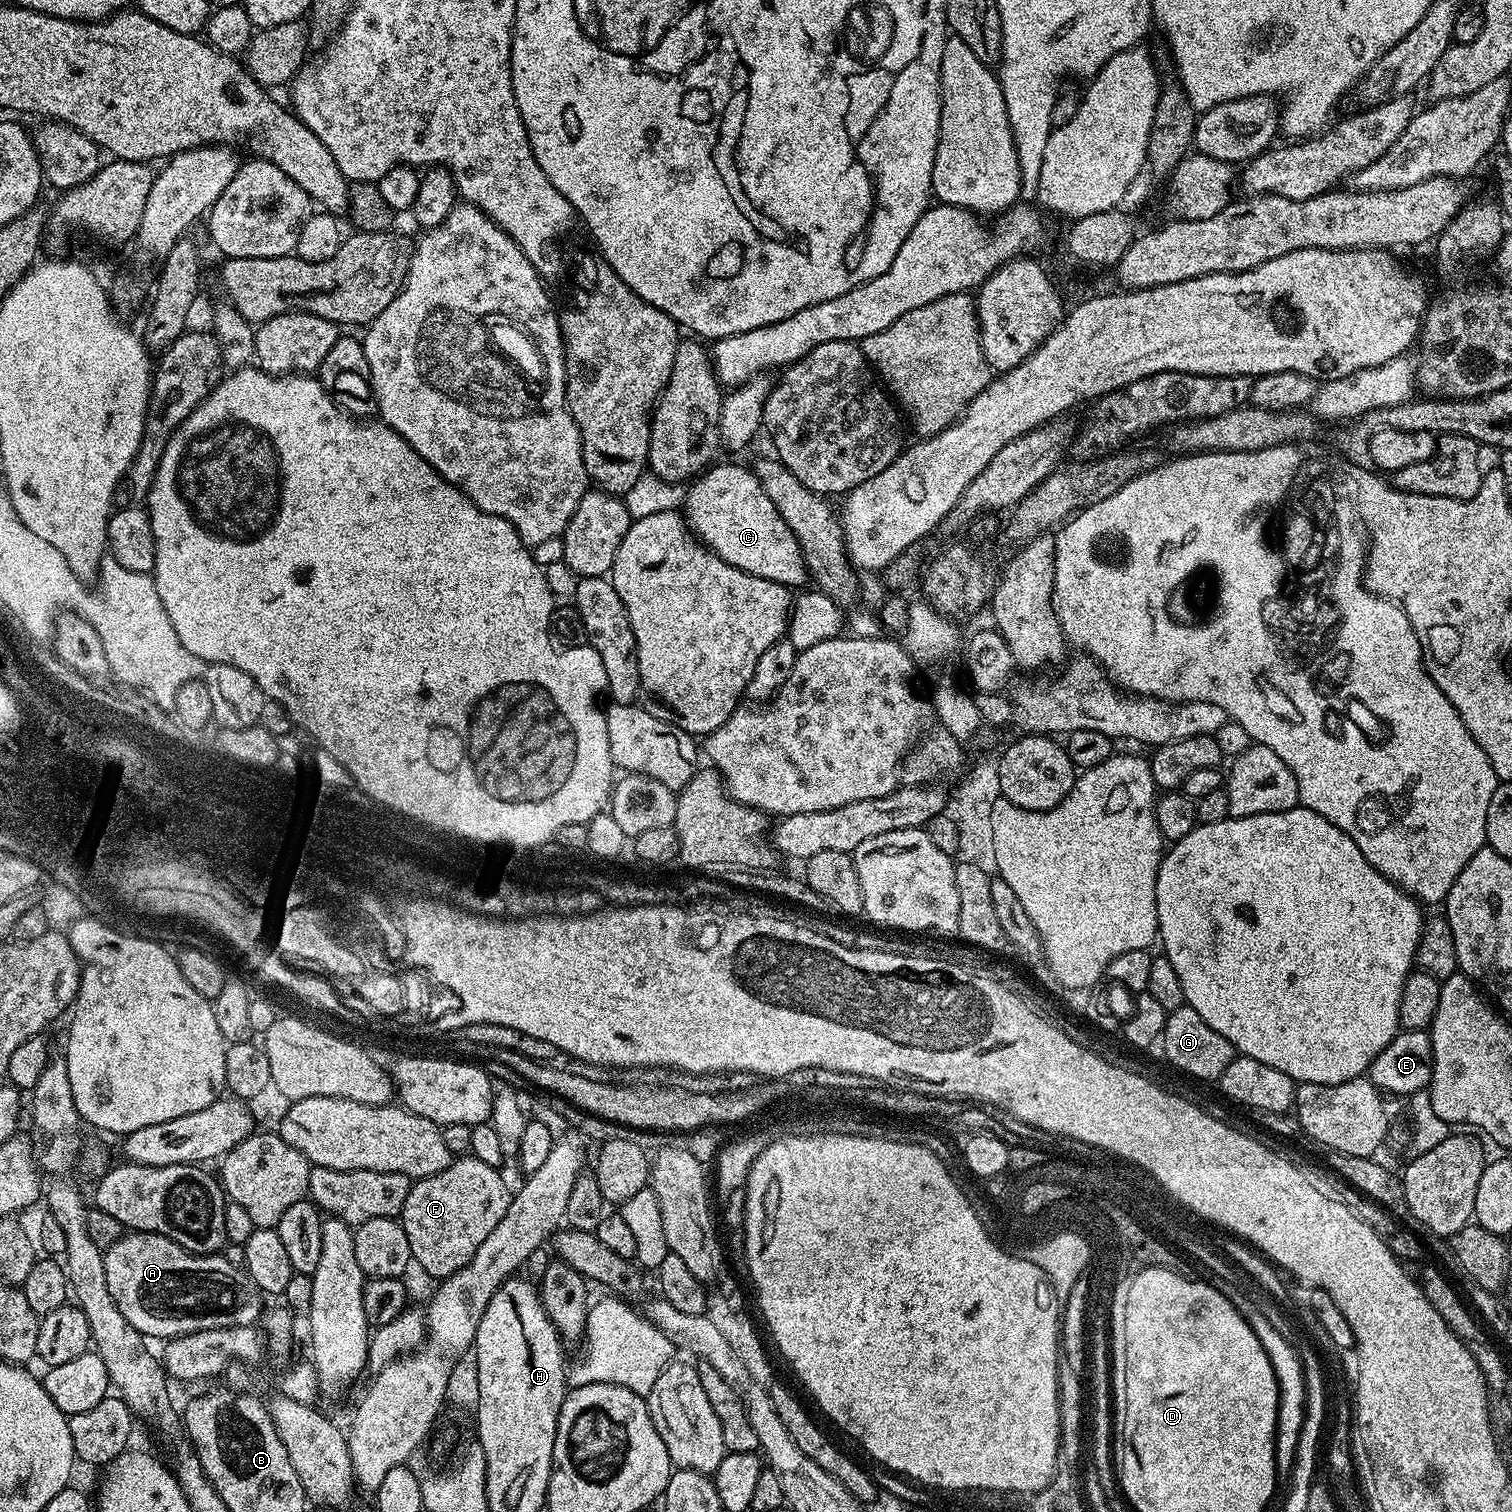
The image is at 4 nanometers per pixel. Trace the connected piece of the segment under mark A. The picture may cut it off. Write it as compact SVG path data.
M132 1230L121 1236L104 1252L104 1265L106 1286L110 1286L122 1318L145 1338L252 1326L262 1314L261 1293L223 1254L196 1256L153 1232Z

